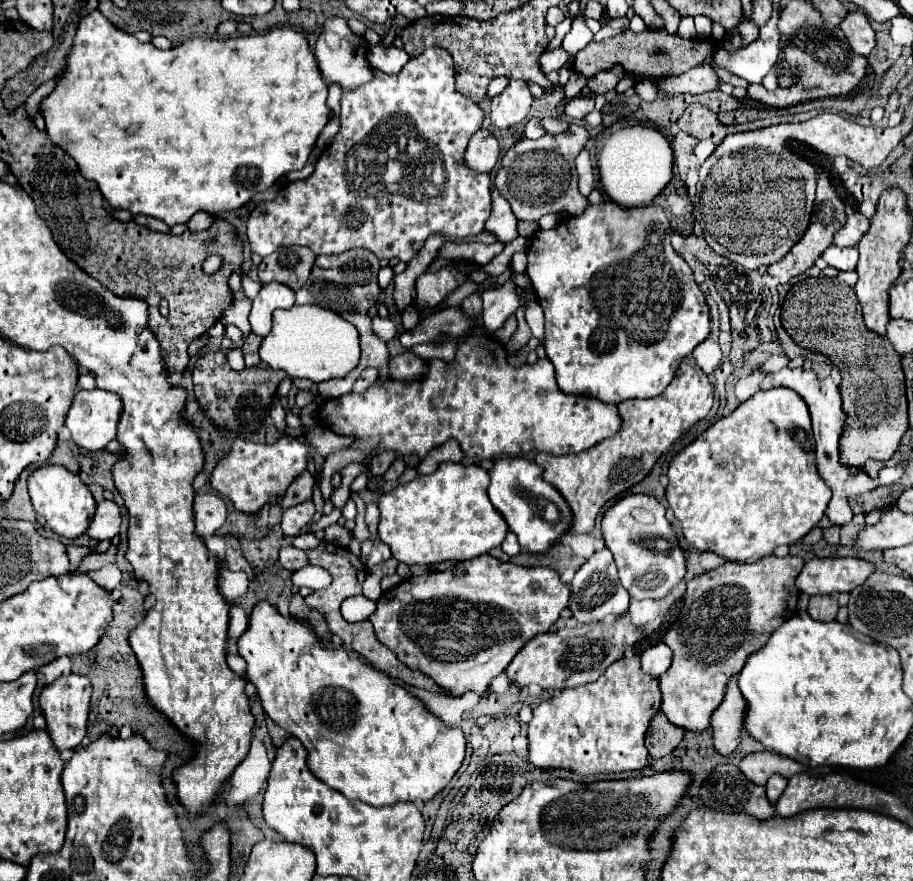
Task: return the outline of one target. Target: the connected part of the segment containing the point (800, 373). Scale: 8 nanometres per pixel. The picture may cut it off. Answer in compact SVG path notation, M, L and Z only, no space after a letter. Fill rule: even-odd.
M782 368L774 374L766 374L764 382L760 384L760 388L776 388L776 386L786 386L792 388L794 392L798 392L804 402L810 408L810 416L812 416L812 430L814 430L814 440L816 440L816 464L818 464L818 472L824 478L824 482L830 486L832 490L832 500L828 504L826 516L838 524L844 526L848 520L852 520L852 508L848 504L848 496L854 494L864 494L870 492L872 486L876 486L876 482L872 478L868 478L862 468L856 466L846 466L840 462L838 456L838 440L842 436L844 430L844 420L846 420L846 412L842 410L842 396L840 396L840 384L836 384L834 380L826 378L820 380L816 376L816 372L812 370L804 370L804 368Z

